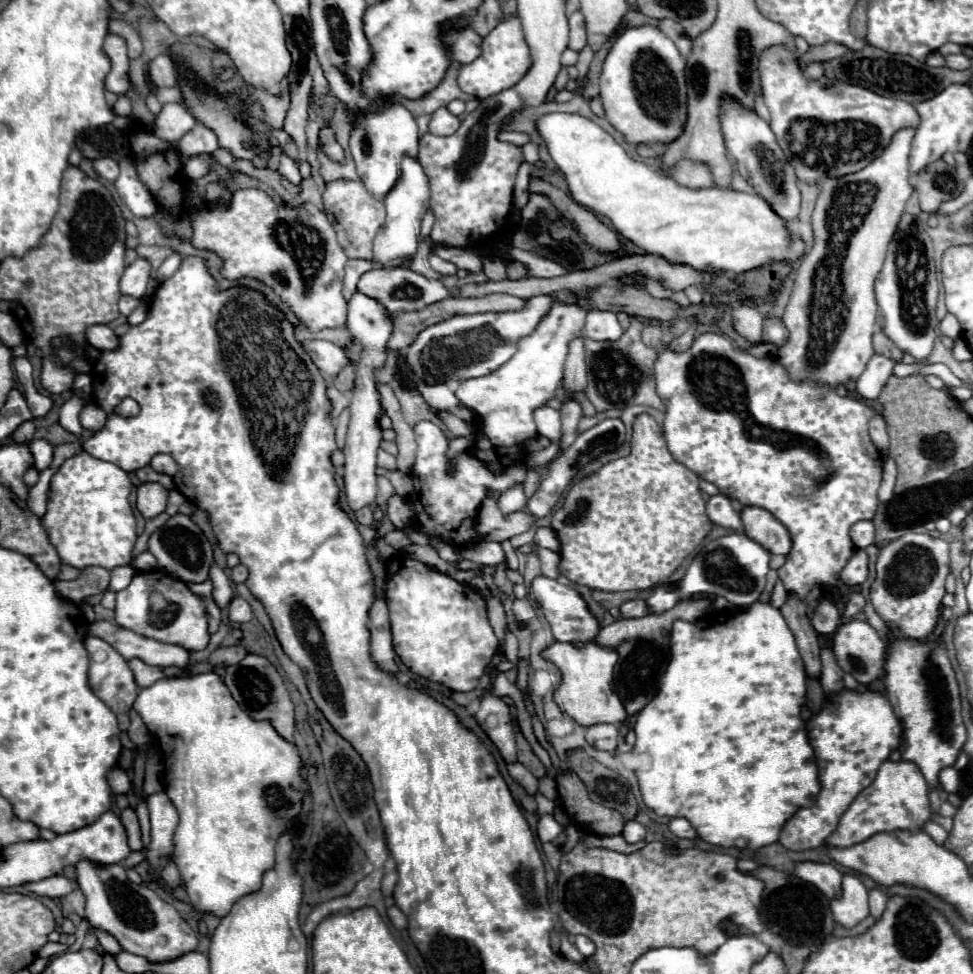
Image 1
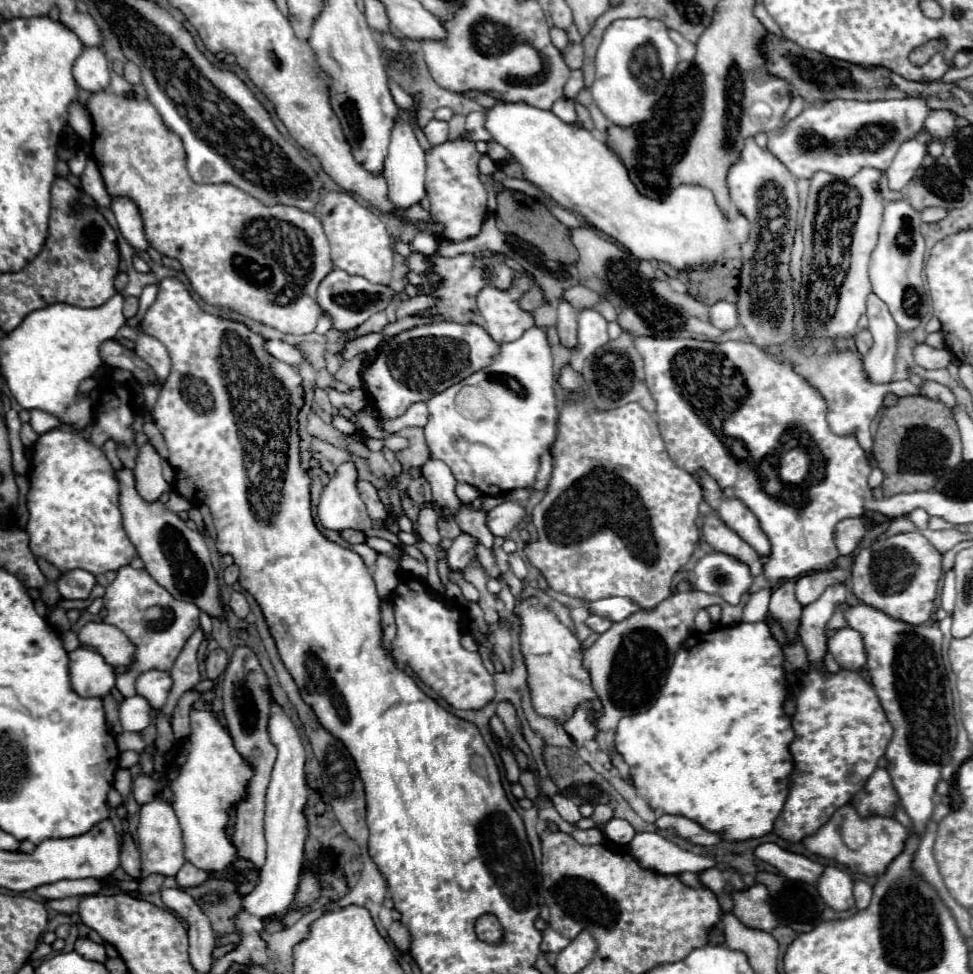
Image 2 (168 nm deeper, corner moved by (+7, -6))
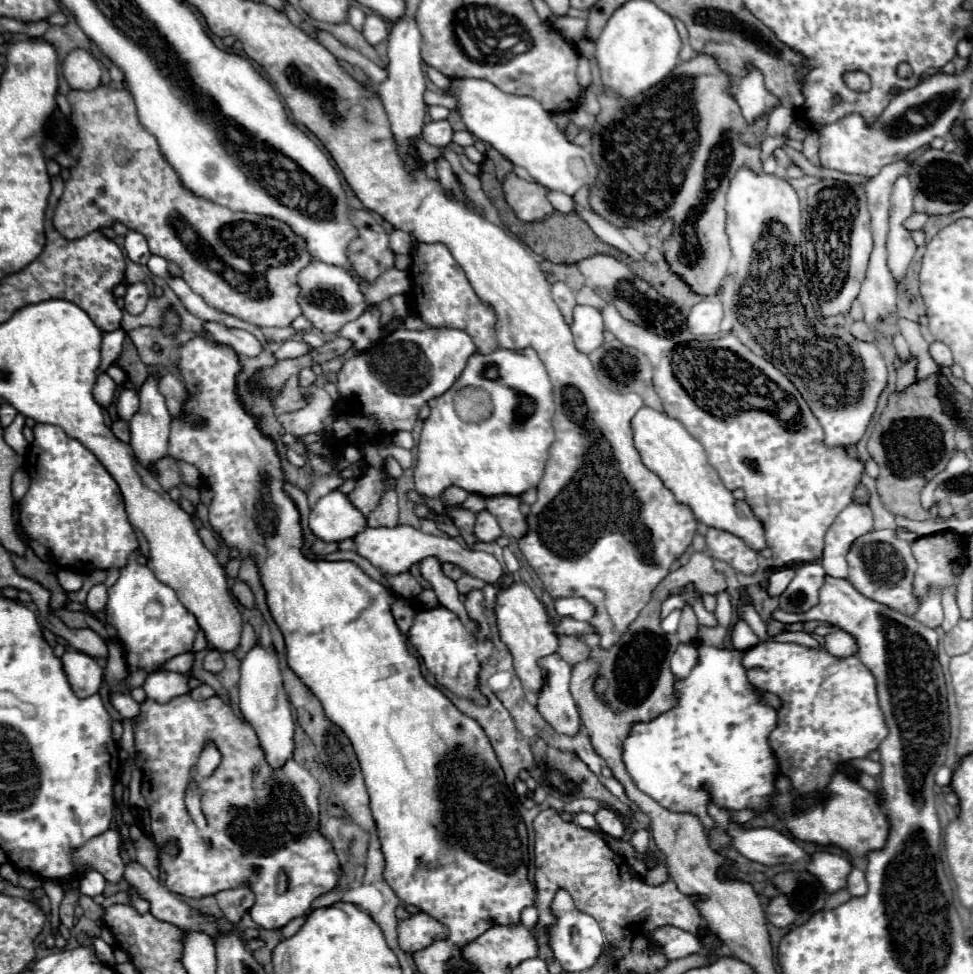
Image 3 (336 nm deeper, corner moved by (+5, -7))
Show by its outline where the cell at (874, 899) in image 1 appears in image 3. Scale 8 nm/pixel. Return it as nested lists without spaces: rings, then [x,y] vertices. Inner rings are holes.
[[[857,868],[851,870],[851,874],[847,878],[847,892],[855,898],[867,894],[867,880],[865,880],[865,874],[861,870],[857,870]]]

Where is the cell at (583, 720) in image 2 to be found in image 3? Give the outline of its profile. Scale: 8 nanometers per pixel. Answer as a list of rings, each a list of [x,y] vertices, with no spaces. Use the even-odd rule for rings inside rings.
[[[551,654],[541,660],[541,668],[547,670],[547,686],[537,696],[537,710],[559,734],[575,736],[581,728],[581,718],[577,704],[569,692],[571,664],[567,664],[559,654]]]

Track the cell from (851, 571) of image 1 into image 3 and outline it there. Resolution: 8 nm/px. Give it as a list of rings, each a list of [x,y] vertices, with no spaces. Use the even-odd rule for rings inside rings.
[[[803,564],[797,568],[789,588],[779,596],[779,606],[785,612],[803,614],[819,600],[819,590],[825,582],[825,570],[821,564]]]

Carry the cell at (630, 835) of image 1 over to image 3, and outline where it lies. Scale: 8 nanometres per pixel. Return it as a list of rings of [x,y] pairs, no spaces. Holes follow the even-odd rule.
[[[601,808],[597,814],[595,814],[595,820],[597,824],[601,826],[601,830],[613,838],[623,838],[625,834],[625,826],[623,822],[615,816],[615,812],[607,810],[607,808]]]

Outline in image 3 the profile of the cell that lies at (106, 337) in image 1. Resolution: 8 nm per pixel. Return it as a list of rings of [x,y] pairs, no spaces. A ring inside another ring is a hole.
[[[159,374],[157,376],[157,382],[159,382],[159,390],[161,394],[165,396],[165,402],[167,402],[167,408],[171,412],[171,416],[177,416],[181,412],[181,404],[187,400],[187,392],[185,392],[185,386],[181,384],[181,380],[173,374]]]

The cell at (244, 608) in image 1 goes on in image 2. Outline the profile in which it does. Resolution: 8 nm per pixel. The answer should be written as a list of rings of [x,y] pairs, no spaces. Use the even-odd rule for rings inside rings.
[[[235,591],[235,593],[231,595],[231,601],[229,601],[229,605],[231,605],[231,609],[233,609],[233,613],[235,613],[237,617],[245,619],[245,617],[249,615],[249,603],[247,603],[247,599],[243,597],[243,593]]]

